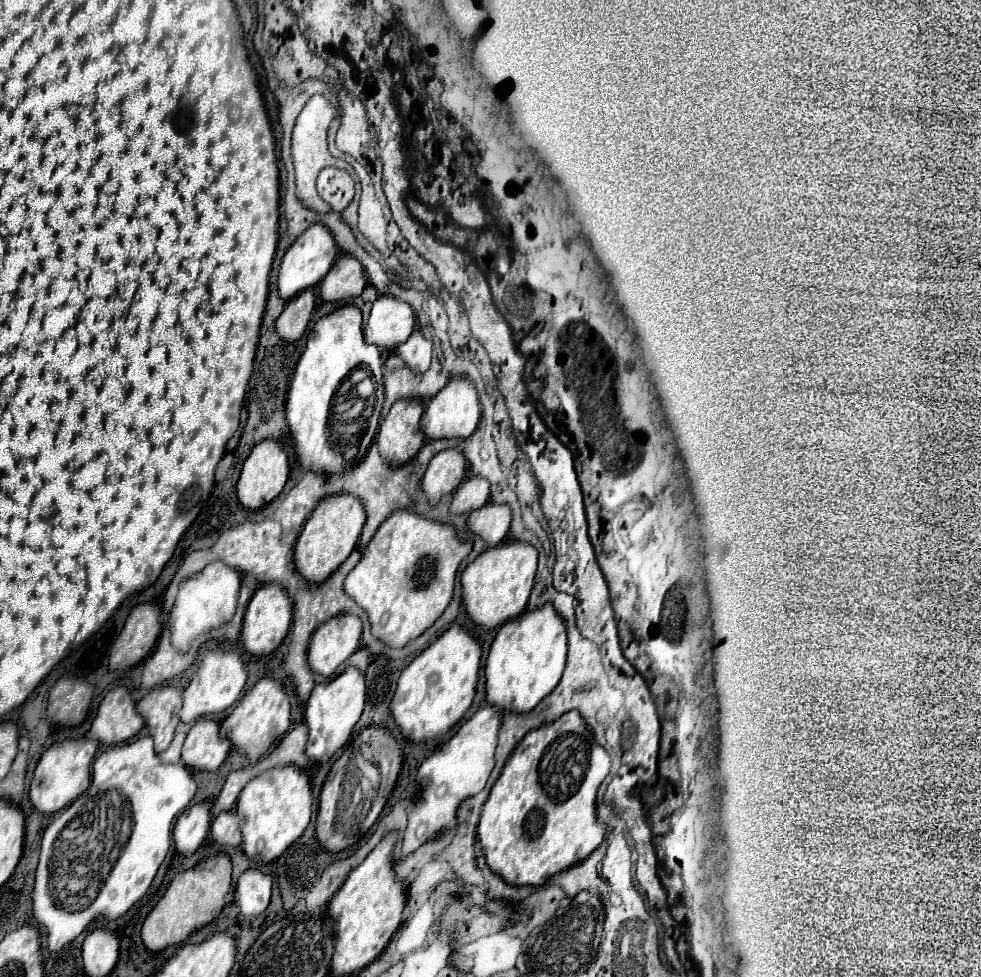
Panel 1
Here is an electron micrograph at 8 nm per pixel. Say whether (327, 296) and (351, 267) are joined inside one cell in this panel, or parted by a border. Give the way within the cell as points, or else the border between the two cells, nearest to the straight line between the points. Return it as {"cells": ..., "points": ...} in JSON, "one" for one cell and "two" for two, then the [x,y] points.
{"cells":"one","points":[[335,280]]}

